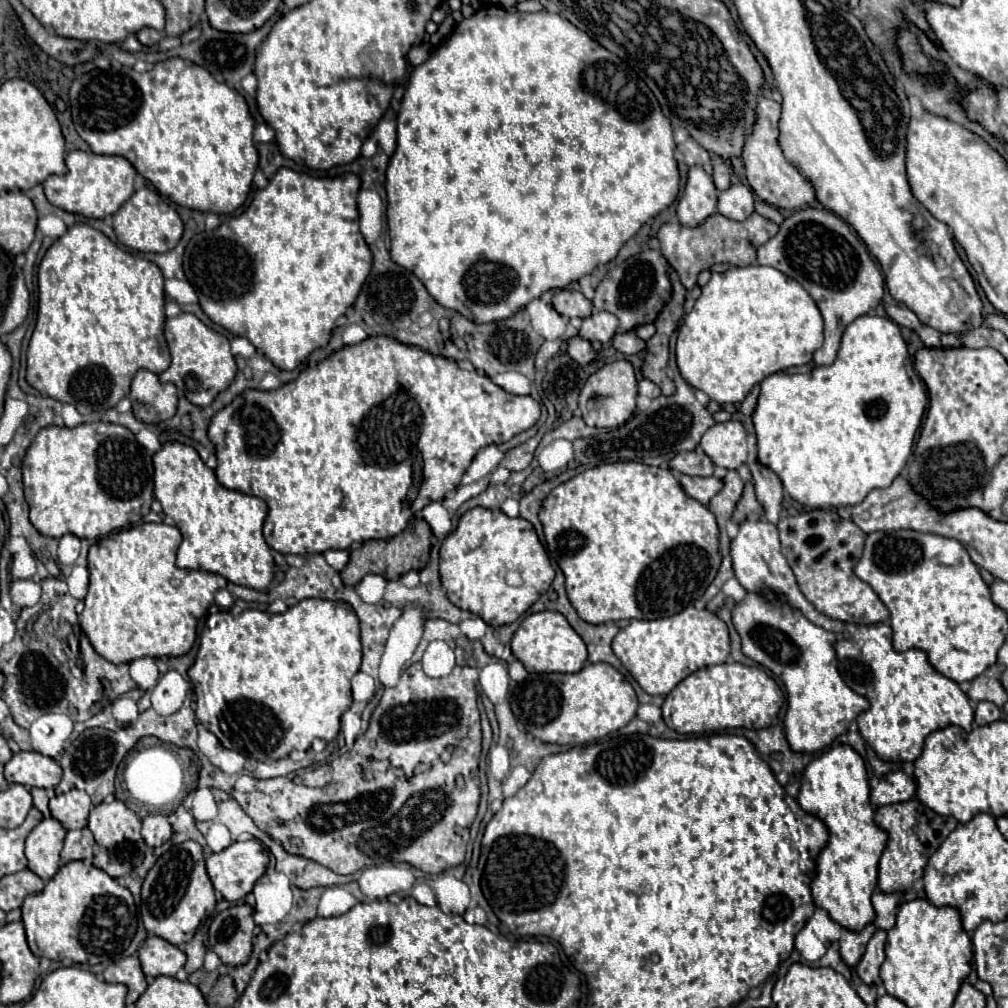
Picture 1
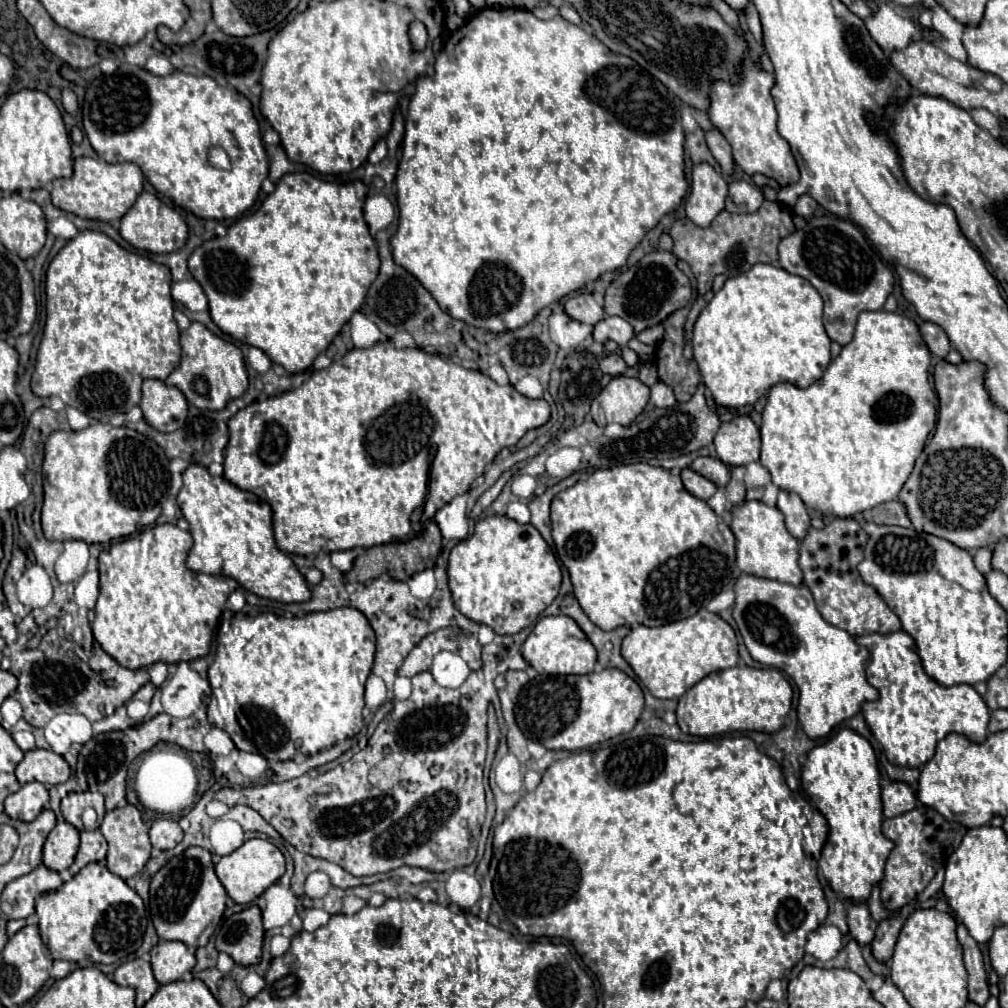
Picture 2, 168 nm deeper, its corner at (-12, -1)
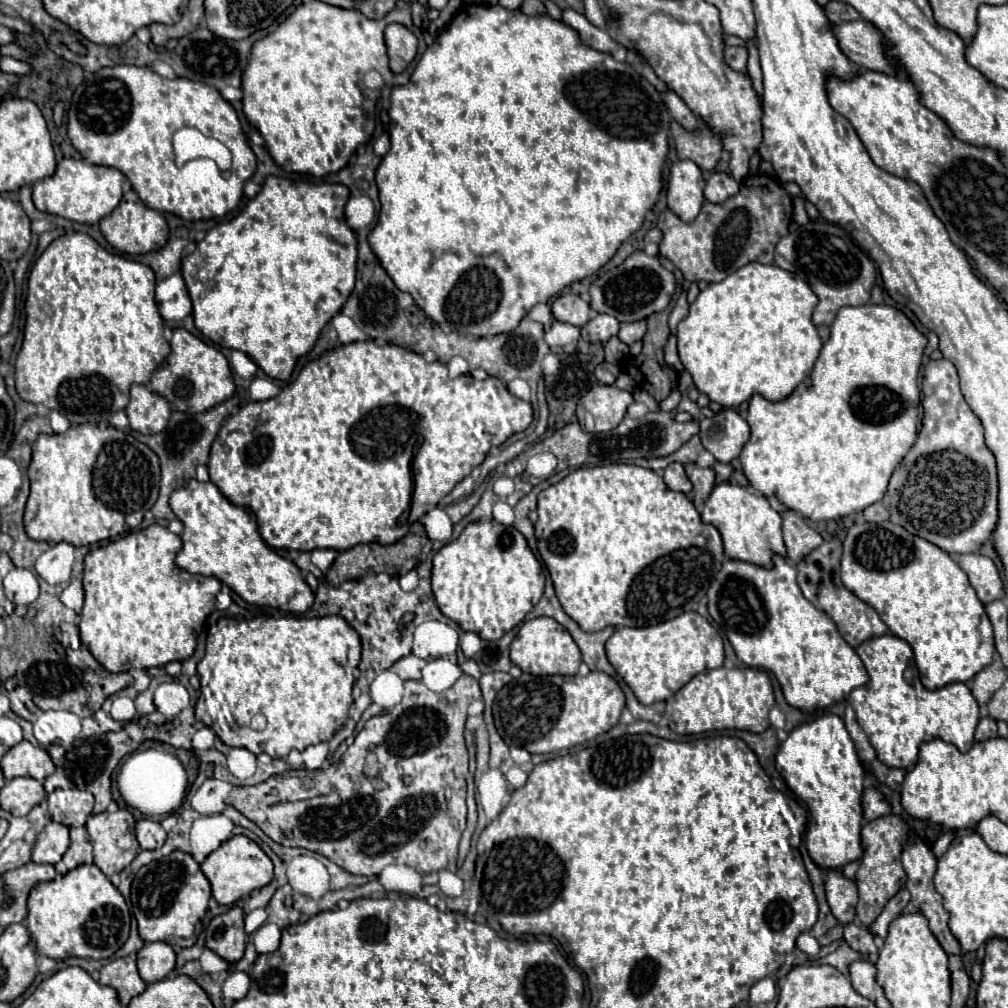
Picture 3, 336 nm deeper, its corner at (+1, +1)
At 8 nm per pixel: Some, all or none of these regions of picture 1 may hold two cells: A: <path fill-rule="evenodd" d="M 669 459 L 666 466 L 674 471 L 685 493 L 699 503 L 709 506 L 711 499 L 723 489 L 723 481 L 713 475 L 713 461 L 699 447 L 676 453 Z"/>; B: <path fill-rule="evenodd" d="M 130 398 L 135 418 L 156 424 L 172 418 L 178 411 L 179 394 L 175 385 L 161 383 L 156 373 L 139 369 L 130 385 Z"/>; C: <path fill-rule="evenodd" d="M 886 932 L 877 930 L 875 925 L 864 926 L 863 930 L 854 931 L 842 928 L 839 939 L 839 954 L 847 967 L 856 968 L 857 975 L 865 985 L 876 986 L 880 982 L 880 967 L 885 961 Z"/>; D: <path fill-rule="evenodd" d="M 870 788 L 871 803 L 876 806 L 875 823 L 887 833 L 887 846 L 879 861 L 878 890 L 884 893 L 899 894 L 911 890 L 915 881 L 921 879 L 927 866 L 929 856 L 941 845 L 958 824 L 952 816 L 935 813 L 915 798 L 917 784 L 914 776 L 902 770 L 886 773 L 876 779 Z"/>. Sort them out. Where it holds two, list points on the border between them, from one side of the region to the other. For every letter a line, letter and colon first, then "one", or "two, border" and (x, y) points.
A: two, border (674, 472), (678, 471), (684, 474), (702, 476), (712, 475)
B: one
C: two, border (878, 930), (868, 940), (862, 956), (855, 965), (856, 967)
D: two, border (914, 798), (908, 798), (893, 804), (883, 804), (876, 808)

